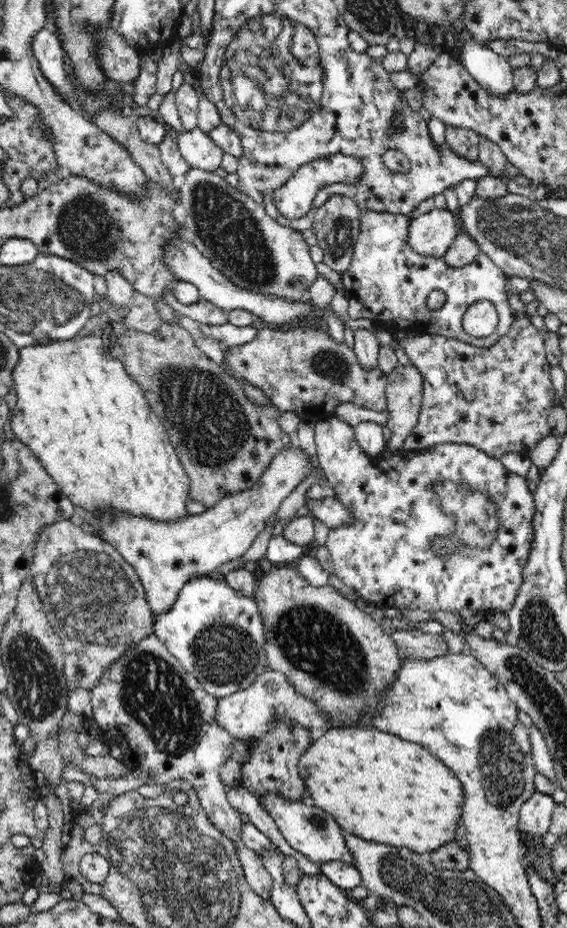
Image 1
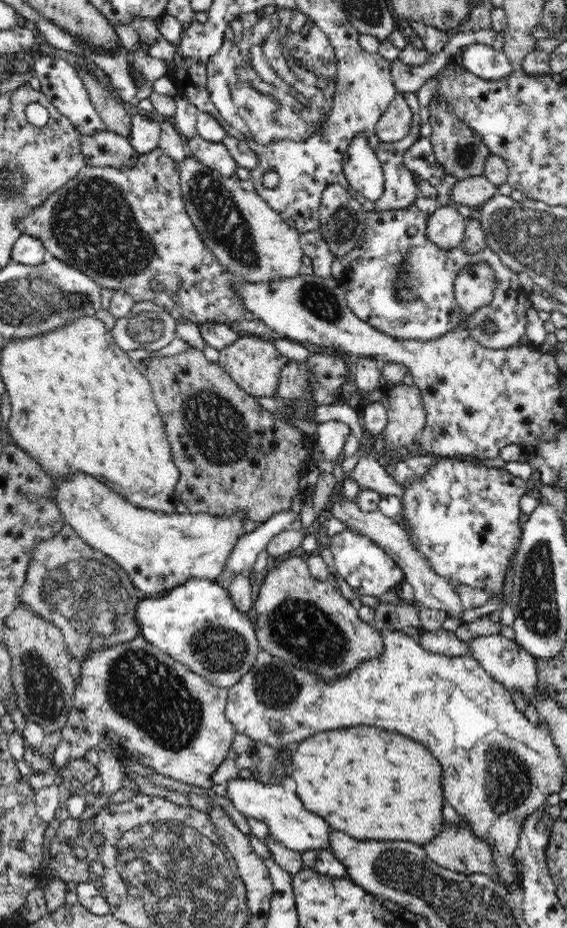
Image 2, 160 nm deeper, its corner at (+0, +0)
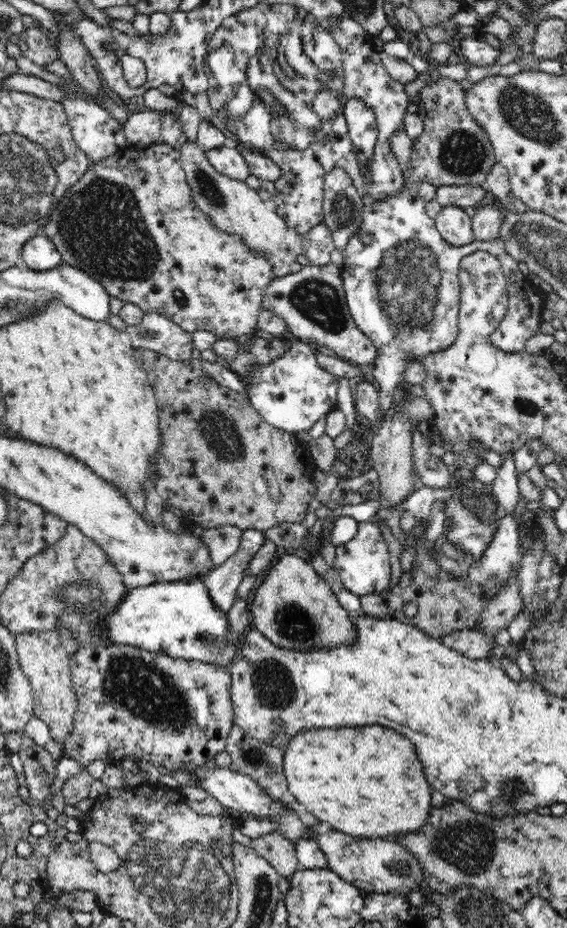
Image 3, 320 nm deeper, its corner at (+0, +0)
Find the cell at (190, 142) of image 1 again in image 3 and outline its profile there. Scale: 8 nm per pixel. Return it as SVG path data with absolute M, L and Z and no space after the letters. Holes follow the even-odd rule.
M216 148L205 152L208 161L217 172L232 178L234 181L246 181L251 176L251 169L246 159L240 155L238 148Z

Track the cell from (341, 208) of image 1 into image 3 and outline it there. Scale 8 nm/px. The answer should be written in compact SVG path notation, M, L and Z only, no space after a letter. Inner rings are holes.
M334 168L332 172L328 172L324 183L323 223L332 231L335 249L342 250L359 230L367 202L342 168Z

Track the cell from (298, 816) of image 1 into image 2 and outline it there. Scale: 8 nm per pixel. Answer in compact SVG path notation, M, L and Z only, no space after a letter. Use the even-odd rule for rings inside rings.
M242 775L227 783L226 796L234 808L247 818L257 818L265 822L269 832L286 847L301 853L310 849L330 850L329 834L332 828L324 817L310 812L297 793L288 792L281 785L266 784L248 776L242 778Z

